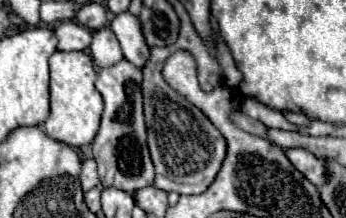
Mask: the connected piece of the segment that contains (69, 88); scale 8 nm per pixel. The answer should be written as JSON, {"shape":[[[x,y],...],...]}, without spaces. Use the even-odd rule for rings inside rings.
{"shape":[[[55,52],[49,58],[49,73],[50,114],[43,124],[45,132],[59,142],[81,148],[95,138],[103,112],[103,100],[95,88],[93,60],[85,52]]]}

